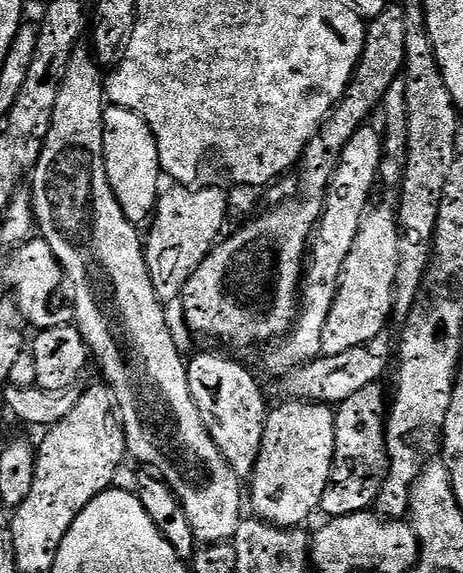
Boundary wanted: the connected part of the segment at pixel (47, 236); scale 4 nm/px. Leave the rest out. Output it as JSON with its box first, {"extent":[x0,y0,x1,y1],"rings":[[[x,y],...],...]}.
{"extent":[28,47,244,545],"rings":[[[80,47],[72,55],[72,63],[68,65],[68,72],[64,75],[64,83],[60,85],[60,96],[56,99],[56,111],[52,111],[52,127],[48,127],[48,135],[42,141],[42,150],[38,160],[32,166],[34,178],[30,181],[28,196],[30,204],[34,207],[34,220],[37,230],[40,232],[41,240],[52,247],[52,255],[60,263],[65,280],[68,285],[74,288],[74,301],[72,308],[74,310],[73,324],[80,331],[80,335],[86,340],[86,347],[91,358],[98,360],[98,369],[102,372],[101,380],[109,385],[116,398],[116,409],[120,414],[122,430],[126,433],[126,452],[139,466],[147,465],[149,472],[153,476],[159,477],[168,488],[176,495],[180,507],[184,507],[184,515],[188,515],[188,523],[192,523],[195,542],[202,545],[214,545],[217,541],[230,541],[238,529],[238,525],[244,519],[242,505],[244,509],[244,485],[238,476],[228,467],[224,455],[212,443],[212,435],[208,435],[206,430],[206,421],[200,415],[196,403],[192,399],[192,391],[188,387],[188,371],[186,370],[188,361],[178,350],[178,345],[174,342],[174,337],[170,334],[170,325],[166,322],[166,313],[164,303],[156,295],[152,287],[150,272],[146,266],[146,250],[144,248],[143,238],[138,237],[139,230],[126,218],[124,211],[120,211],[120,203],[108,183],[108,171],[104,167],[104,127],[102,120],[106,114],[108,102],[106,99],[106,90],[104,88],[104,73],[100,68],[93,52],[89,48]]]}

